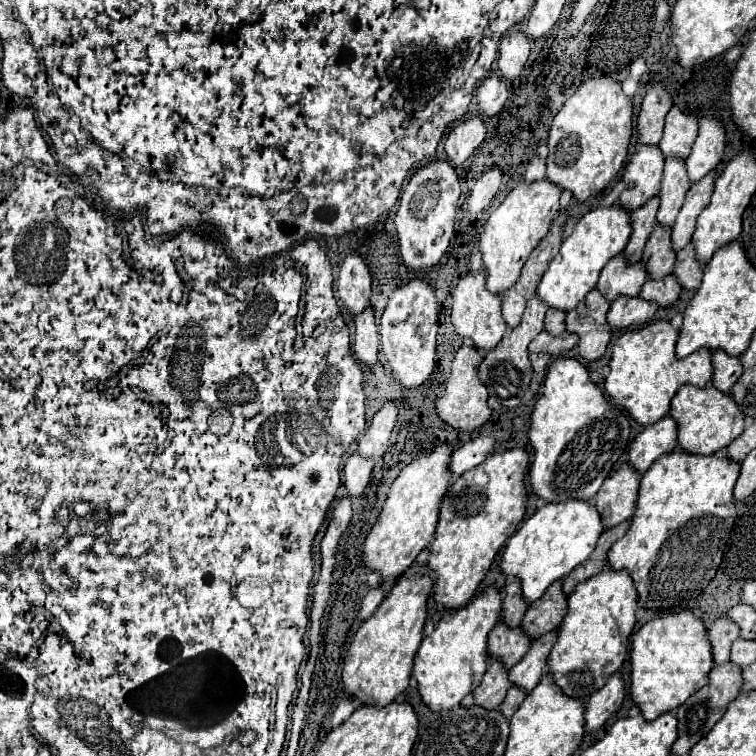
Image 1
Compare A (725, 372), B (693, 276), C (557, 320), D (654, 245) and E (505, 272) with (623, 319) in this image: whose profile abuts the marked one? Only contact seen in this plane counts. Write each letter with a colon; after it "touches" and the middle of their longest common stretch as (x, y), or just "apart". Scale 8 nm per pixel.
A: apart
B: apart
C: apart
D: apart
E: apart

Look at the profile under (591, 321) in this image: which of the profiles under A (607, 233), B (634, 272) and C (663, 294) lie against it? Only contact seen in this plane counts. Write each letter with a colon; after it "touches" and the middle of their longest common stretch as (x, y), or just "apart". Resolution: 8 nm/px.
A: touches (582, 300)
B: touches (602, 294)
C: apart

